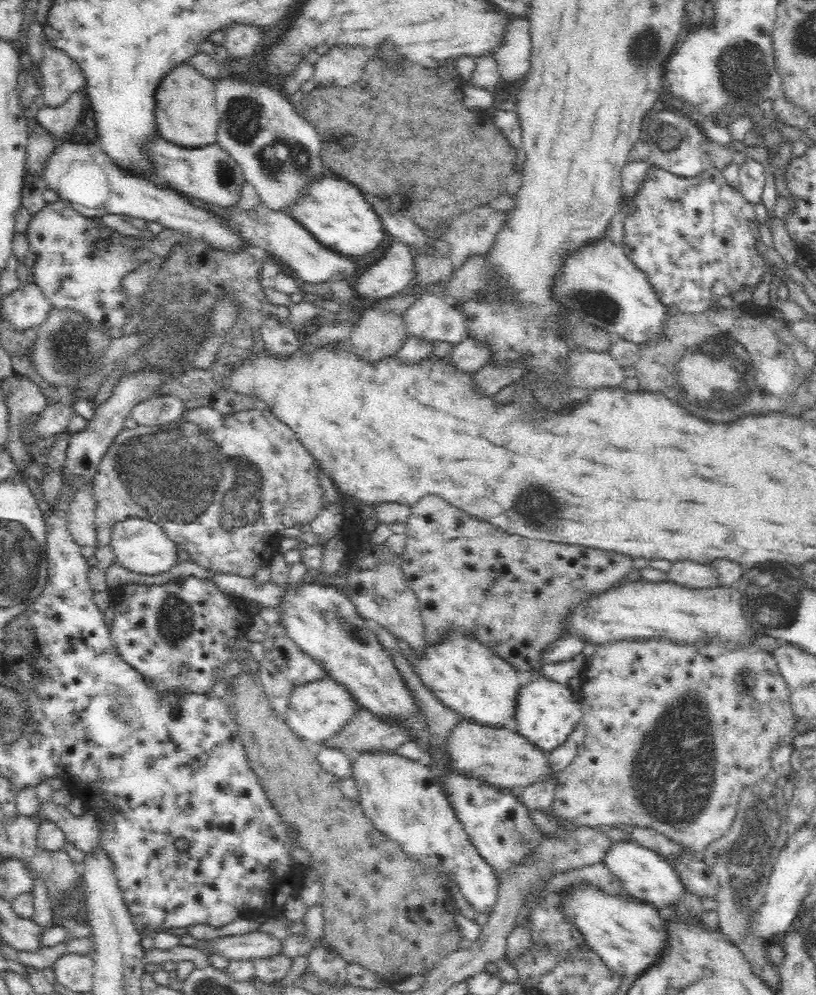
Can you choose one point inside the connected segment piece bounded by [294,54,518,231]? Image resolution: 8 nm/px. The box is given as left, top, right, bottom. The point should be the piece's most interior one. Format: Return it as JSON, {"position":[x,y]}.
{"position":[356,124]}

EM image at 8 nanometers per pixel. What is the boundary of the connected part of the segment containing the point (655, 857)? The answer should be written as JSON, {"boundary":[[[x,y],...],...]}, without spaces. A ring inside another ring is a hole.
{"boundary":[[[612,840],[601,858],[602,866],[620,882],[623,890],[639,900],[650,902],[655,907],[674,905],[678,894],[684,890],[678,875],[672,871],[662,855],[629,840]]]}

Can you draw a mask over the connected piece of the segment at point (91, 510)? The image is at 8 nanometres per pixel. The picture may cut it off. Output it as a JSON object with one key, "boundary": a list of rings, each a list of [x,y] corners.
{"boundary":[[[91,484],[82,486],[80,492],[76,492],[73,511],[68,520],[70,529],[76,544],[82,546],[93,546],[96,538],[95,521],[95,502],[91,495]]]}

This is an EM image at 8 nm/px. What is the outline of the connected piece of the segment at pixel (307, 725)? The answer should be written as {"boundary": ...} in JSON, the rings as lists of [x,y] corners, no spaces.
{"boundary":[[[331,678],[312,682],[294,688],[290,695],[283,719],[290,732],[301,737],[310,746],[315,747],[322,742],[328,742],[341,729],[341,726],[358,708],[356,702]]]}

